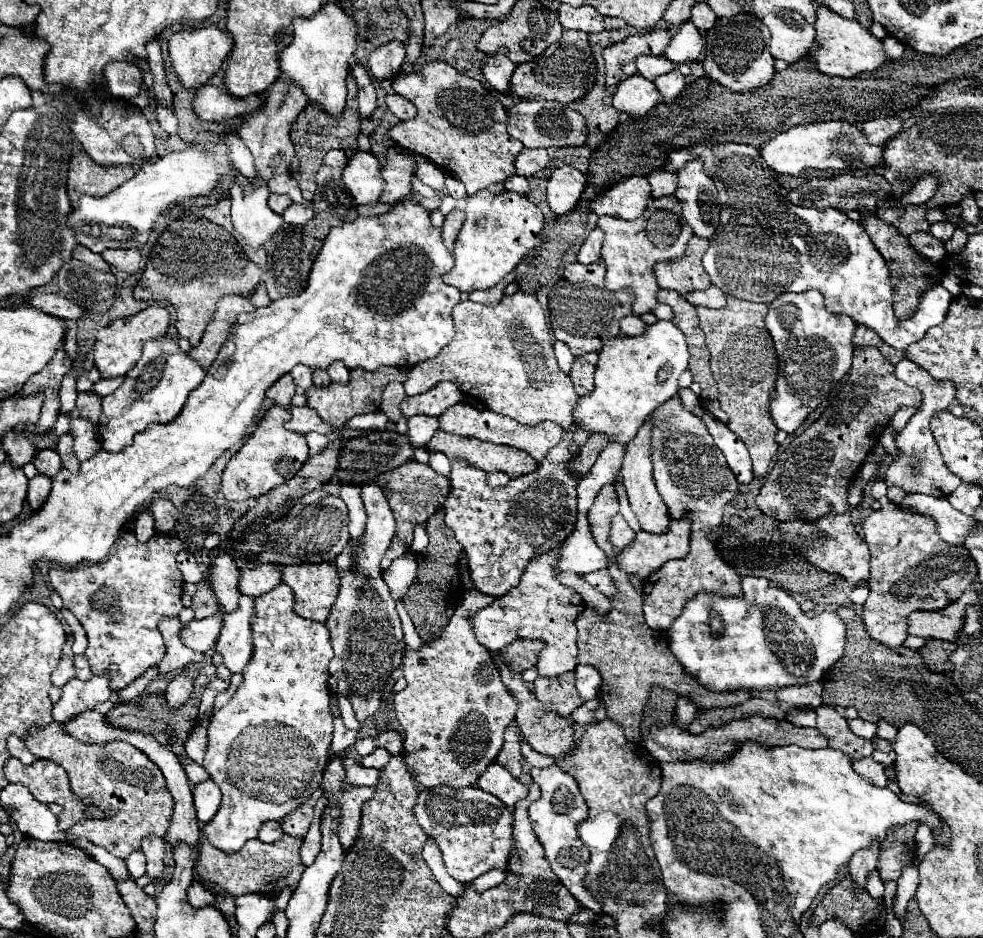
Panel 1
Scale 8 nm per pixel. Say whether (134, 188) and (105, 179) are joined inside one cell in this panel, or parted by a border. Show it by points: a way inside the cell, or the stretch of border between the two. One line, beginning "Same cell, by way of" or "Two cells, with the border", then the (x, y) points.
Two cells, with the border (72, 206), (77, 206), (79, 199), (84, 194), (91, 197), (104, 197), (107, 193), (117, 189), (125, 181), (135, 177), (137, 173)

